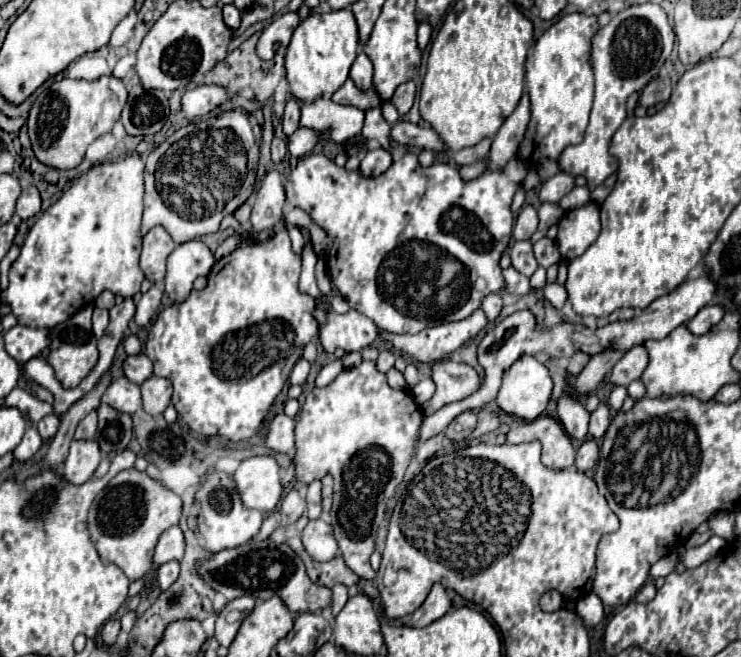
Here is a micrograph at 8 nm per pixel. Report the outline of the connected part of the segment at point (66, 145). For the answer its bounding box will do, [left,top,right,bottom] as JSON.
[29,76,127,170]

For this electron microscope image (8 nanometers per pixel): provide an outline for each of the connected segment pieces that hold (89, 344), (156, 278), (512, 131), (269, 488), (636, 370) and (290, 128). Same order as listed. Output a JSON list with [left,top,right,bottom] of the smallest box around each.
[[47,304,99,388],[141,226,175,284],[487,96,529,170],[233,456,283,510],[611,344,649,386],[281,100,299,136]]

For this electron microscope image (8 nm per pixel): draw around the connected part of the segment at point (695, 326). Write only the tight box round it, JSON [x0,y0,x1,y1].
[687,306,723,336]

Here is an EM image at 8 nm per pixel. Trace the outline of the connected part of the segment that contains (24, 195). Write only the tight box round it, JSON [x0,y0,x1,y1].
[17,186,41,220]

